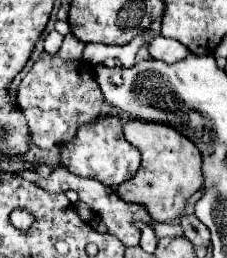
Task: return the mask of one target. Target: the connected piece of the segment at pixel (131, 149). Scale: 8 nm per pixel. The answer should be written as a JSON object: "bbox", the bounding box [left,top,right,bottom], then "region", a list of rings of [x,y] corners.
{"bbox":[60,113,140,189],"region":[[[108,113],[100,115],[92,123],[80,125],[74,139],[60,145],[60,165],[64,165],[74,175],[90,177],[104,183],[106,187],[116,189],[120,183],[136,175],[140,167],[140,151],[124,139],[120,115]]]}

